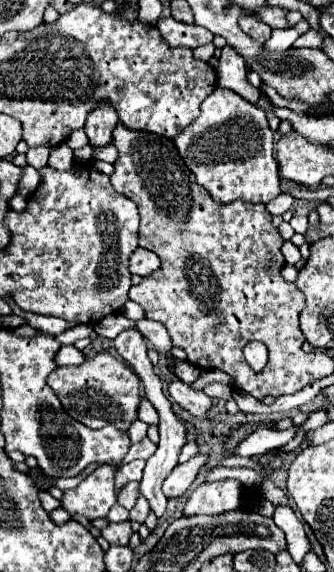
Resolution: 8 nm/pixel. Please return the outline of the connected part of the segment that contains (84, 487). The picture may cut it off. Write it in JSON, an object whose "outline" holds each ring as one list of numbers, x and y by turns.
{"outline":[[98,466,74,490,64,490,64,496,60,498,62,508,72,516,78,514,88,520,106,518,110,508,116,504,114,474,116,468]]}

